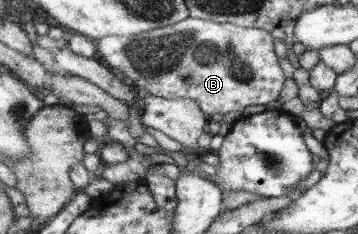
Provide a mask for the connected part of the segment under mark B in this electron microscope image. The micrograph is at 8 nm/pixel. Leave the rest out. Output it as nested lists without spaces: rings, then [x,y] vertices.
[[[188,17],[184,22],[145,31],[133,36],[108,36],[96,41],[102,60],[118,68],[131,83],[136,83],[158,97],[166,99],[190,98],[200,104],[209,117],[230,111],[242,111],[248,105],[266,105],[276,101],[287,80],[280,59],[274,51],[274,37],[270,31],[244,28],[232,23],[212,22]]]

